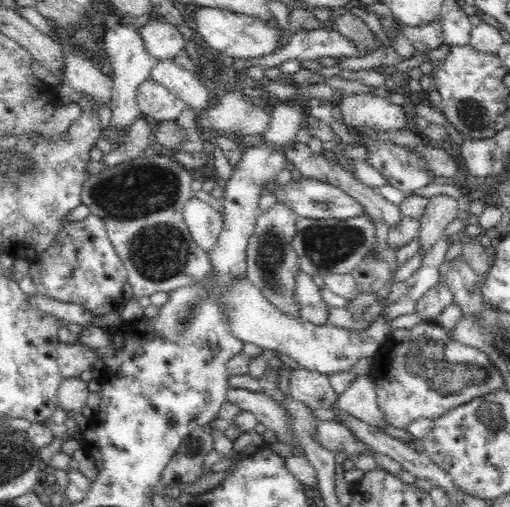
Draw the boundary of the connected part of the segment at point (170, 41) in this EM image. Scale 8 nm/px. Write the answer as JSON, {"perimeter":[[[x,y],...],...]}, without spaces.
{"perimeter":[[[164,17],[158,21],[150,21],[137,29],[142,38],[147,54],[156,63],[174,56],[182,49],[184,38],[175,26]]]}

